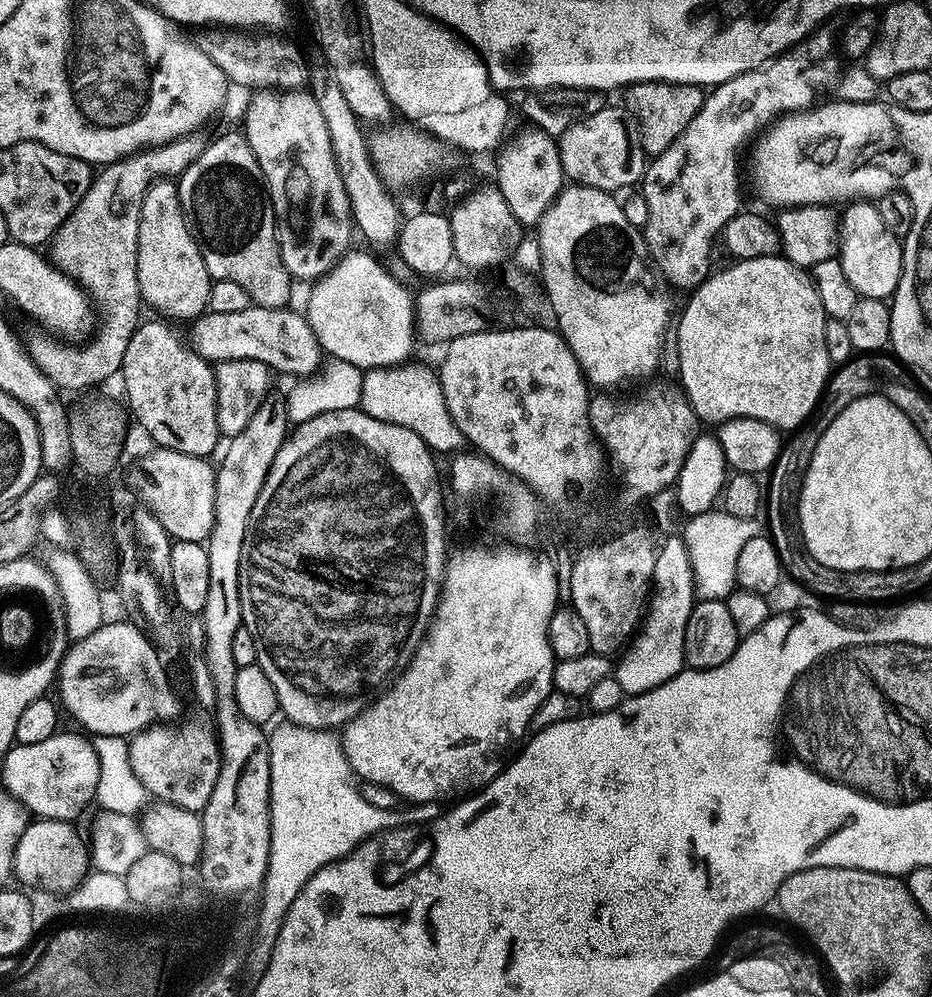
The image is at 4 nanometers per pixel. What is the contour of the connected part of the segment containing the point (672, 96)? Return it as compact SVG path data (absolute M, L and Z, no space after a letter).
M647 80L627 89L626 108L640 125L640 141L649 157L662 154L694 122L704 105L705 89L698 84L667 84L661 80Z

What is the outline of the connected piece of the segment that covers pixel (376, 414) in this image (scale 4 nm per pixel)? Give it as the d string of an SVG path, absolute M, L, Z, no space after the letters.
M406 362L390 368L367 369L360 408L370 414L370 418L378 418L378 422L390 422L394 426L406 426L406 430L414 430L414 434L418 434L418 438L422 438L422 442L426 442L433 453L455 453L465 443L465 438L458 426L454 426L454 418L450 418L439 375L433 369L431 372L428 368L410 365Z

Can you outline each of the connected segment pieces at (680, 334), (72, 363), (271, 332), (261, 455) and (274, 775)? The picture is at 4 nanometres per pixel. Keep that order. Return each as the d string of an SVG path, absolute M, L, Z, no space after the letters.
M775 254L768 257L756 257L753 260L739 260L730 263L729 268L721 272L713 271L701 284L697 284L684 313L680 316L680 325L676 328L676 356L680 359L679 383L687 396L690 406L695 410L696 416L705 425L719 426L734 418L758 418L762 422L772 425L777 430L795 430L805 423L816 411L825 387L830 379L830 365L826 354L826 337L824 334L824 321L826 319L822 310L822 298L818 298L818 290L812 285L812 277L805 269L784 259L783 255Z
M83 197L52 240L53 246L55 245L53 257L68 260L62 264L63 269L74 280L87 286L104 312L104 326L97 329L96 340L84 347L68 346L66 344L69 343L48 334L34 336L30 344L28 342L29 355L34 364L50 378L53 385L64 392L82 392L93 389L90 388L92 386L99 387L108 376L121 371L129 340L140 325L142 297L137 282L138 218L135 215L119 215L116 220L120 227L117 236L112 233L98 236L97 231L92 232L88 228L86 199Z
M253 306L246 310L238 310L235 314L218 314L211 310L195 317L196 340L194 346L196 350L209 362L219 362L221 360L253 360L262 362L267 368L275 370L277 373L285 372L291 378L308 378L319 373L322 368L322 361L326 353L320 346L314 330L308 325L307 315L291 312L291 307L283 308L261 308Z
M269 398L258 408L254 418L246 426L246 430L242 430L242 434L231 437L227 441L228 449L225 450L224 457L221 458L216 468L216 522L206 542L209 571L211 572L209 594L240 594L241 554L244 549L245 535L248 532L250 514L254 510L254 502L258 502L258 494L262 494L266 474L270 466L274 466L274 458L285 440L288 439L289 431L287 399Z
M287 722L281 725L270 732L268 741L271 840L268 872L258 905L260 925L248 962L256 978L266 970L282 922L302 886L327 864L349 856L364 840L385 830L405 827L412 821L404 810L378 810L378 806L366 802L348 764L341 737L335 731L300 728Z

